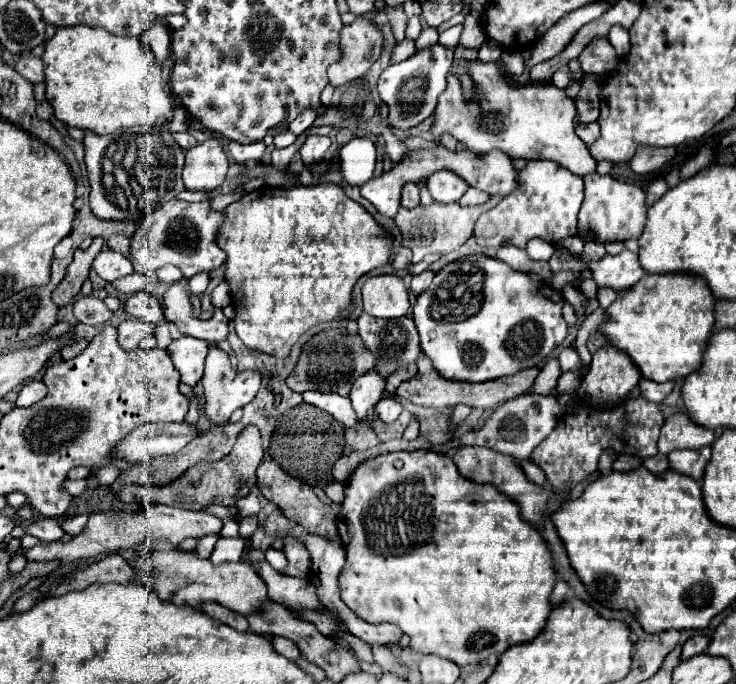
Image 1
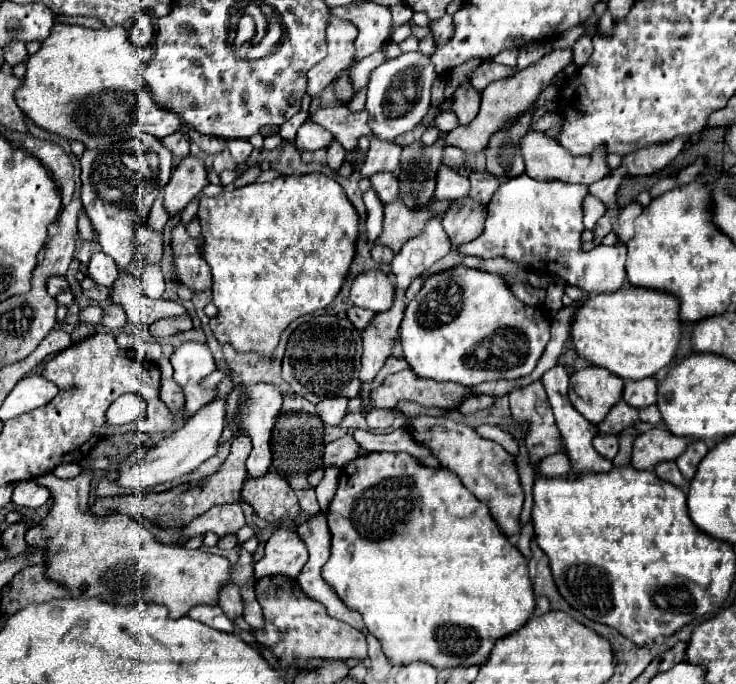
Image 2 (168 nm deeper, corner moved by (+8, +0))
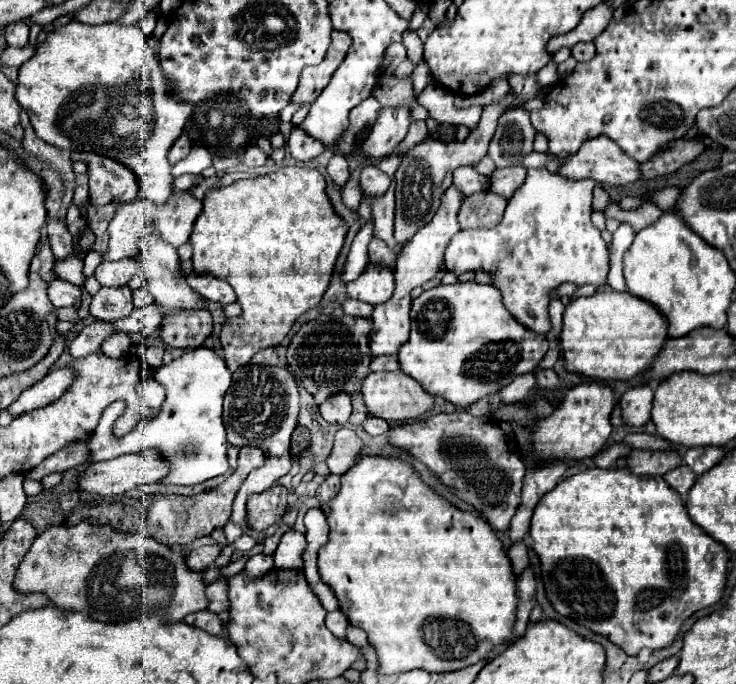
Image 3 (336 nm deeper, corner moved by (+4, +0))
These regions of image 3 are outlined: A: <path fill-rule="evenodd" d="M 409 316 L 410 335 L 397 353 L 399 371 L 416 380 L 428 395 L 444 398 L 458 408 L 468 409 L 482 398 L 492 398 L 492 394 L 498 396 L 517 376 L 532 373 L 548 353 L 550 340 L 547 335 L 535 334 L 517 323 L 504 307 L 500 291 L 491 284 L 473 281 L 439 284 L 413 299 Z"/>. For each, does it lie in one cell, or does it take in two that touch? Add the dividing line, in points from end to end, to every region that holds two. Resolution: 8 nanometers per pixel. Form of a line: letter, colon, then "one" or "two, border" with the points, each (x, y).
A: one

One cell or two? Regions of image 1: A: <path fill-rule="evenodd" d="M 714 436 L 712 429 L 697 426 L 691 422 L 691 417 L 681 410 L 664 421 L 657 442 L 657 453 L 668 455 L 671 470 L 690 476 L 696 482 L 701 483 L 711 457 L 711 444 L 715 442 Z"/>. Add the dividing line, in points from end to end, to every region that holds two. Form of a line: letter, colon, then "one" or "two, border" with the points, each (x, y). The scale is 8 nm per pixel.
A: two, border (710, 447), (706, 445), (699, 449), (675, 449), (669, 455)

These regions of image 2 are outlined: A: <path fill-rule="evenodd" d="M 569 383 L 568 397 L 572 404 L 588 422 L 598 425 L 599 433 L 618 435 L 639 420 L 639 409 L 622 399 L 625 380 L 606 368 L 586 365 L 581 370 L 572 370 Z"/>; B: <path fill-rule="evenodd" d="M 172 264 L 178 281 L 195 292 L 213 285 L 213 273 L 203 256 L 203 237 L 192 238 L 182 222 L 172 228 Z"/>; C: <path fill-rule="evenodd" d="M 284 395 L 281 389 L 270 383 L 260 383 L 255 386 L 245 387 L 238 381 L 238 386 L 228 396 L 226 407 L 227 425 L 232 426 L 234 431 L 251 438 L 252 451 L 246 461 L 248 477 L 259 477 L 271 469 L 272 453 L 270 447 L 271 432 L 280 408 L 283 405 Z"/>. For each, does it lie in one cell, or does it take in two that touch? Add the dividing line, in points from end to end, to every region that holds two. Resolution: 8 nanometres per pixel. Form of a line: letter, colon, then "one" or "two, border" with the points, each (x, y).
A: two, border (621, 399), (607, 412), (598, 425)
B: one
C: one

